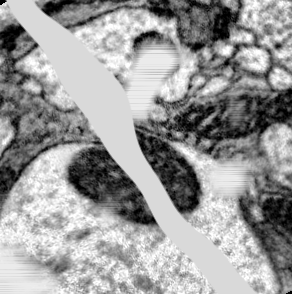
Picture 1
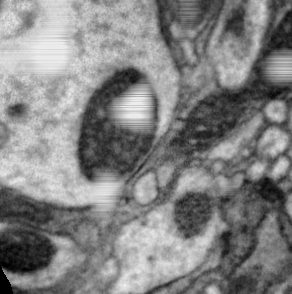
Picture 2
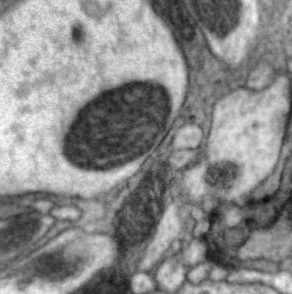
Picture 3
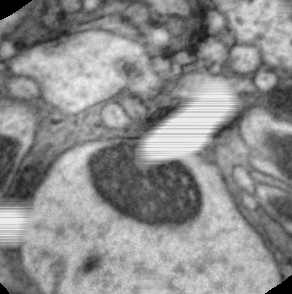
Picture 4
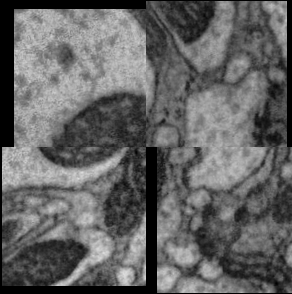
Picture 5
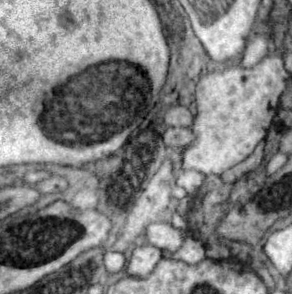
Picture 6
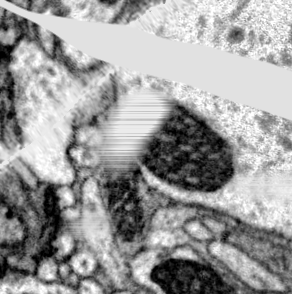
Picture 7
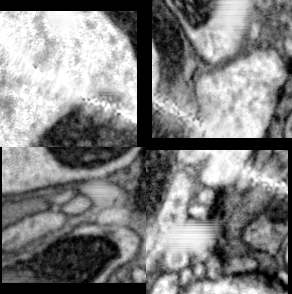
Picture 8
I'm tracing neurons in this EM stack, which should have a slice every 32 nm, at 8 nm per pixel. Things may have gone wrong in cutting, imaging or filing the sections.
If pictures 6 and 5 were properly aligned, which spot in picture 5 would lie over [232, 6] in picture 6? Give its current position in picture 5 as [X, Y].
[212, 22]

